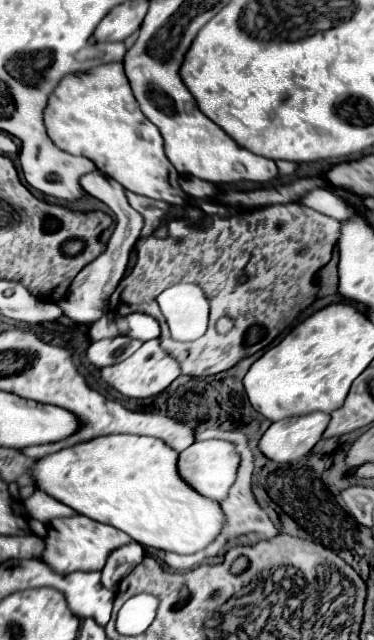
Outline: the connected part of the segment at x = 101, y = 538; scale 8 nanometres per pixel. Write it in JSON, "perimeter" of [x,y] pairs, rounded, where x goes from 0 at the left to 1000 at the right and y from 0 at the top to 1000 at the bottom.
{"perimeter":[[[184,806],[184,809],[147,809],[126,819],[126,841],[120,841],[120,863],[115,863],[115,875],[163,897],[179,894],[270,894],[291,866],[334,850],[350,850],[356,841],[302,822],[270,819],[270,816],[249,816],[233,806]]]}

